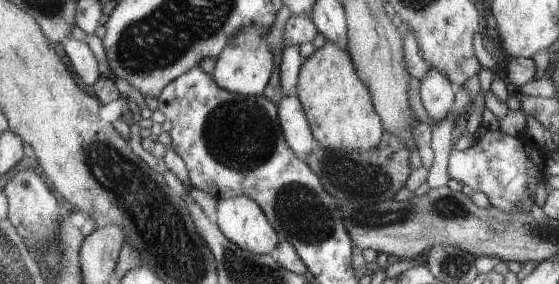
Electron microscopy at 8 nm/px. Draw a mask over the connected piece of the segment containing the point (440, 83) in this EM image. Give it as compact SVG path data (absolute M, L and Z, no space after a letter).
M430 68L428 76L420 82L420 98L434 122L439 123L451 112L456 91L446 74L436 68Z

